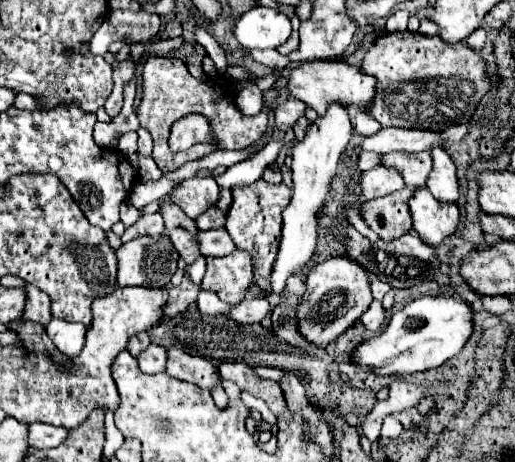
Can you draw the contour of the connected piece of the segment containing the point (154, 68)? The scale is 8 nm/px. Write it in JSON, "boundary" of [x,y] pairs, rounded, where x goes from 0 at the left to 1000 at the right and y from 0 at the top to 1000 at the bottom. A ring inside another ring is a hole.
{"boundary":[[[289,121],[282,130],[282,139],[278,139],[278,212],[274,212],[274,225],[266,234],[266,255],[270,255],[274,273],[293,286],[297,312],[301,312],[293,338],[301,342],[305,359],[313,364],[313,372],[324,377],[332,368],[351,364],[363,346],[386,346],[386,342],[410,333],[425,316],[441,320],[441,325],[464,325],[464,320],[480,320],[483,312],[491,312],[518,281],[522,247],[530,242],[530,229],[538,225],[542,208],[546,208],[546,199],[538,190],[526,190],[526,195],[511,199],[511,234],[507,234],[507,242],[495,247],[495,251],[480,251],[460,229],[449,195],[441,195],[437,186],[425,186],[425,182],[410,186],[398,169],[371,165],[371,156],[363,152],[355,130],[324,130],[324,126]],[[375,242],[394,247],[394,251],[402,251],[414,264],[414,286],[425,299],[425,316],[386,312],[386,316],[375,316],[367,329],[336,333],[328,325],[328,316],[324,316],[332,268],[340,260],[348,260],[351,251],[363,251],[363,247],[375,247]]]}

